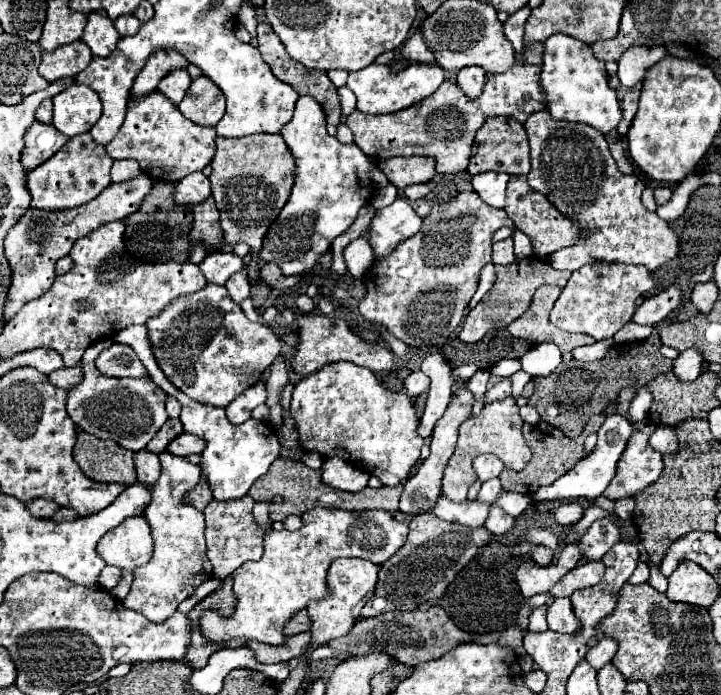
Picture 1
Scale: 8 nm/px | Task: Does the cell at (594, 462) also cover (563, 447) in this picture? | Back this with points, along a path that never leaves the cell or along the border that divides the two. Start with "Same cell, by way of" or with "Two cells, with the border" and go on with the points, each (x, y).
Two cells, with the border (531, 495), (536, 493), (538, 488), (550, 486), (560, 476), (565, 476), (566, 472), (569, 472), (580, 460), (585, 458), (586, 454)

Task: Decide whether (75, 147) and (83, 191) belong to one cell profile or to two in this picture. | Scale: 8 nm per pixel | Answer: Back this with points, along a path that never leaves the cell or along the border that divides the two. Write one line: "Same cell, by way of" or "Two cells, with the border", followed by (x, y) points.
Same cell, by way of (78, 169)

